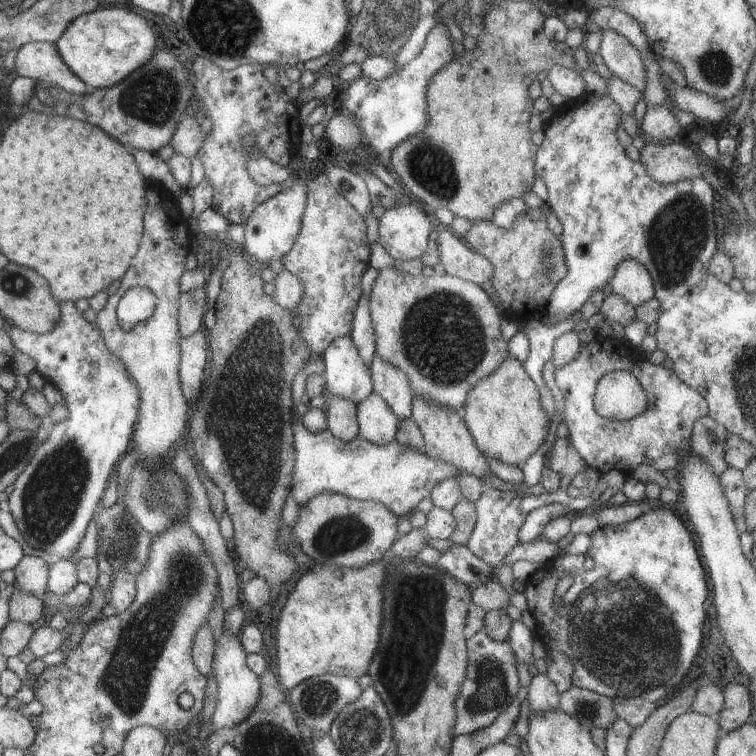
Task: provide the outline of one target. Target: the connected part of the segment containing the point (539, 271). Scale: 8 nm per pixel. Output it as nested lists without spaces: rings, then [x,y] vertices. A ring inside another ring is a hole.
[[[530,209],[526,215],[521,215],[512,229],[502,229],[496,227],[491,221],[477,221],[472,225],[466,235],[461,237],[469,248],[484,256],[493,265],[494,273],[492,283],[494,286],[495,298],[497,303],[502,305],[500,313],[509,321],[516,323],[526,323],[533,319],[544,316],[551,302],[552,294],[555,292],[560,280],[550,280],[548,272],[543,266],[543,247],[548,244],[550,247],[558,248],[562,252],[561,236],[556,236],[550,231],[547,224],[547,216],[540,209]]]

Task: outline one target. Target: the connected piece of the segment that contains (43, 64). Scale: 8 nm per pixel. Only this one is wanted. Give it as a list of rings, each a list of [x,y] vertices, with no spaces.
[[[33,41],[32,43],[23,45],[22,48],[18,49],[18,54],[16,54],[15,71],[20,77],[32,78],[37,84],[47,83],[48,85],[56,86],[72,95],[83,96],[95,92],[93,87],[85,84],[81,79],[78,79],[78,76],[71,73],[70,68],[57,53],[54,43]]]

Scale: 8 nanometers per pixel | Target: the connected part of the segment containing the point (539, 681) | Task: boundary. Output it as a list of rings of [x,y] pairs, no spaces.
[[[546,673],[534,675],[529,689],[527,699],[530,703],[530,712],[534,715],[548,713],[560,707],[561,694]]]

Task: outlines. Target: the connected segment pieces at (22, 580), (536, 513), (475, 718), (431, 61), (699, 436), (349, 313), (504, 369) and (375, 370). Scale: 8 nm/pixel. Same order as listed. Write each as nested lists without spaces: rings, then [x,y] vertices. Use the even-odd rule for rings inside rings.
[[[24,556],[15,567],[16,589],[21,589],[42,598],[49,591],[47,583],[49,582],[50,566],[52,565],[48,565],[41,558]]]
[[[548,504],[530,512],[522,524],[519,531],[520,543],[532,543],[536,538],[543,534],[543,529],[548,522],[556,518],[566,516],[570,511],[569,508],[564,507],[562,504]]]
[[[484,630],[468,633],[467,652],[467,674],[455,701],[454,736],[473,734],[493,724],[517,698],[521,687],[516,656],[508,640],[494,641]]]
[[[441,23],[427,35],[422,51],[410,62],[397,65],[395,71],[383,80],[371,80],[363,75],[344,94],[342,109],[354,116],[364,142],[379,155],[392,152],[404,140],[423,132],[429,124],[427,87],[436,72],[455,60],[453,37],[449,26]]]
[[[709,415],[696,420],[691,437],[693,454],[705,461],[716,477],[729,468],[725,460],[725,445],[729,438],[725,427],[714,421]]]
[[[320,174],[320,176],[316,176],[316,179],[310,181],[307,185],[307,204],[305,207],[305,214],[302,218],[302,225],[298,239],[295,241],[294,247],[281,259],[281,261],[286,270],[288,270],[291,274],[294,274],[303,283],[303,300],[292,312],[293,317],[296,315],[300,316],[300,320],[302,321],[297,327],[299,336],[302,336],[302,339],[309,345],[309,348],[313,354],[325,352],[328,349],[328,346],[330,346],[330,344],[332,344],[332,342],[336,341],[338,338],[351,336],[354,318],[358,309],[359,301],[361,300],[361,296],[363,294],[362,276],[364,275],[364,272],[368,270],[371,260],[371,246],[372,242],[367,236],[366,220],[364,220],[364,218],[358,213],[358,210],[356,210],[356,208],[354,208],[354,206],[352,206],[352,204],[350,204],[350,202],[348,202],[348,200],[346,200],[342,194],[338,194],[338,192],[334,189],[334,186],[332,186],[330,183],[330,178],[328,178],[326,174]]]
[[[513,356],[470,390],[461,413],[477,448],[484,456],[514,467],[526,463],[549,435],[551,419],[542,407],[540,390],[523,364]]]
[[[378,354],[369,370],[373,390],[386,402],[399,421],[413,417],[415,394],[407,377],[398,368],[384,363]]]

